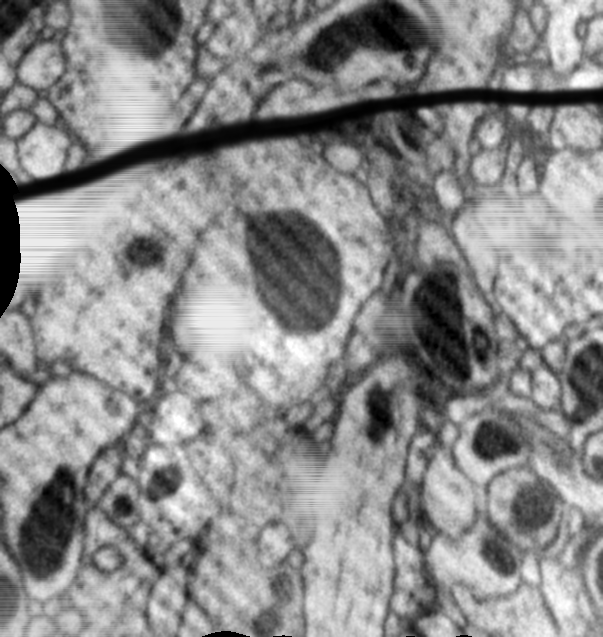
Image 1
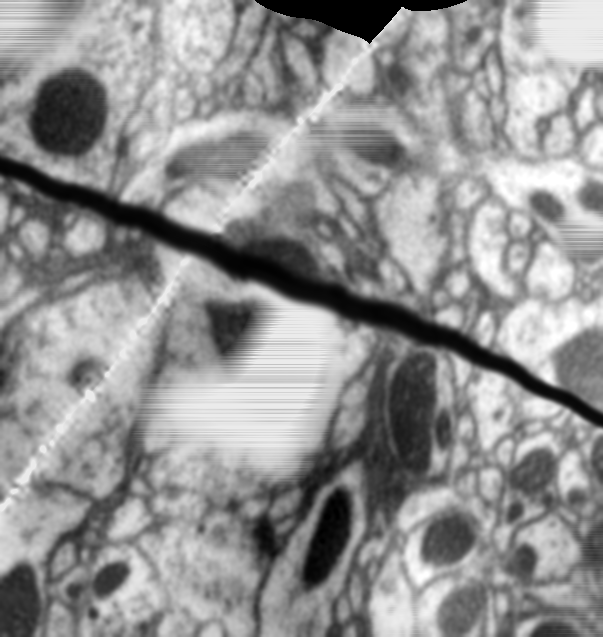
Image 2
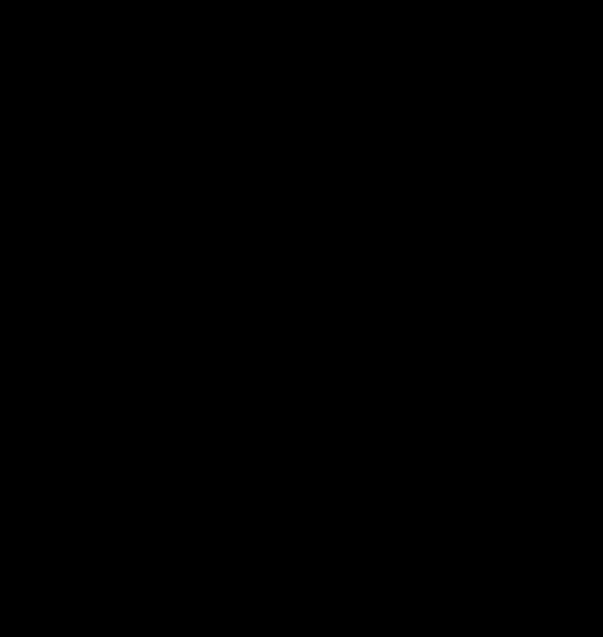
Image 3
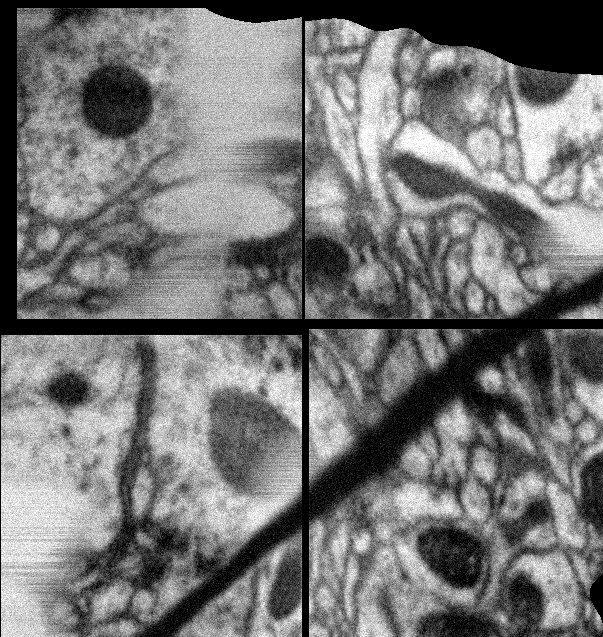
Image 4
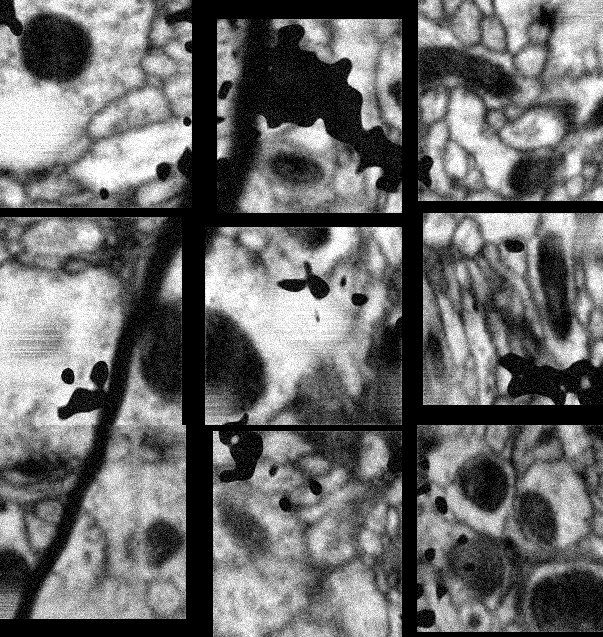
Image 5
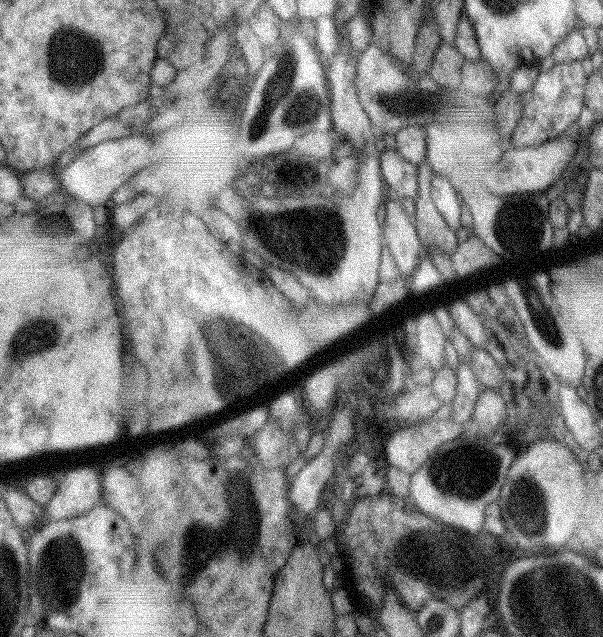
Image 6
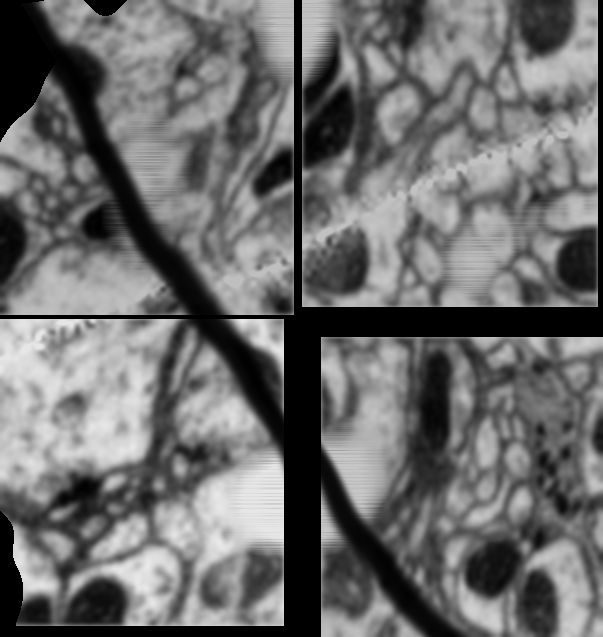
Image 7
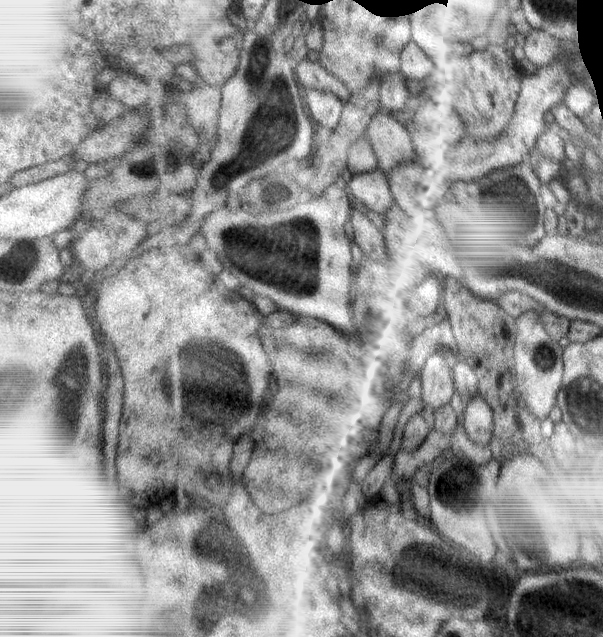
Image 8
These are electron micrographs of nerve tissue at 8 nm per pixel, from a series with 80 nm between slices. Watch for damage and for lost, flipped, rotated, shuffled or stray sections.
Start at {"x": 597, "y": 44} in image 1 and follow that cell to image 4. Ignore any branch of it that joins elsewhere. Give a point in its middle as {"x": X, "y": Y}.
{"x": 560, "y": 189}

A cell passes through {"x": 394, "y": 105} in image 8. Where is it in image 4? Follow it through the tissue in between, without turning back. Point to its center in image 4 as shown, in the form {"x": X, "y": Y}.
{"x": 483, "y": 145}

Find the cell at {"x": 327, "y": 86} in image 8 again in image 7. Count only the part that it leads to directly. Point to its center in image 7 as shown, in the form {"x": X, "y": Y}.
{"x": 381, "y": 73}

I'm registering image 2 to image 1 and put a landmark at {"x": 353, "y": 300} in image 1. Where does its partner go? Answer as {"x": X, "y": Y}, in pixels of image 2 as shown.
{"x": 338, "y": 383}

